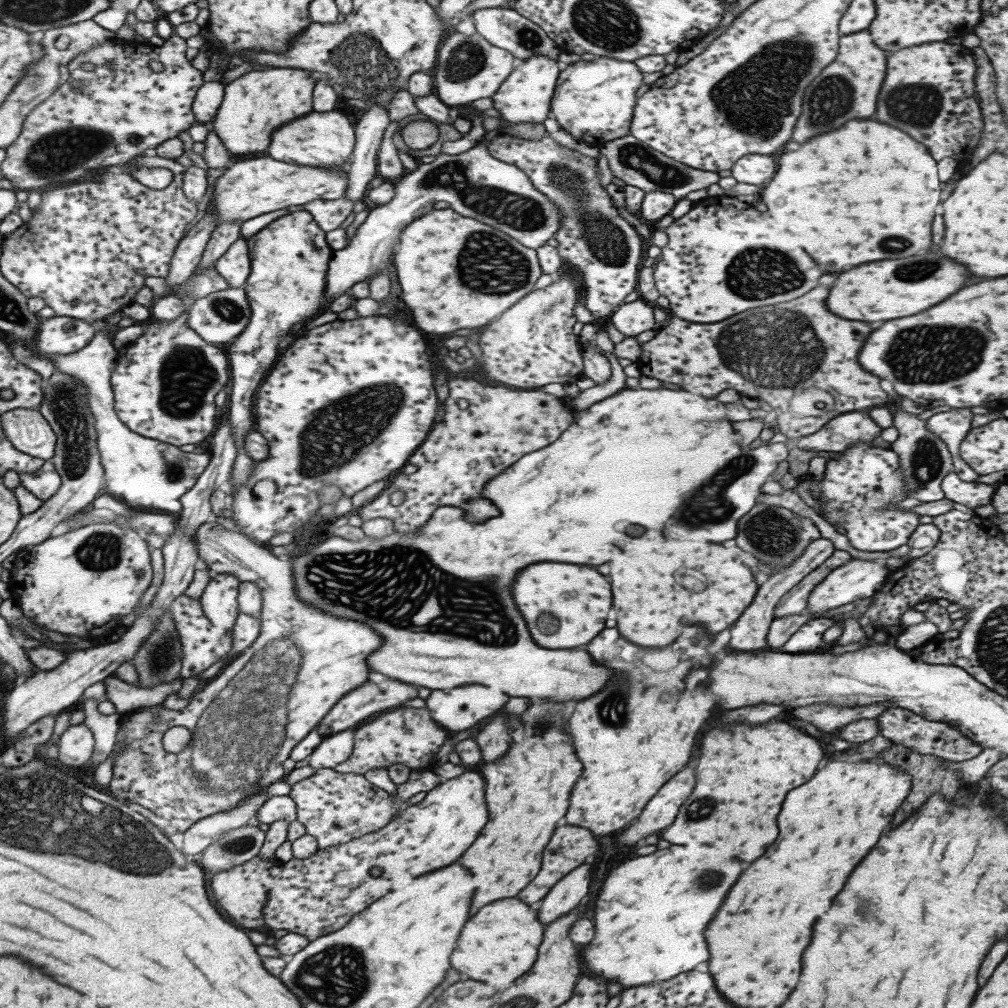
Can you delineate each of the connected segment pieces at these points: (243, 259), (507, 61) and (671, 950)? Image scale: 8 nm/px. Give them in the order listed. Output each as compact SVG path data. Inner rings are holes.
M239 236L220 258L217 258L213 269L225 280L229 288L237 288L245 282L250 272L250 262L246 240Z
M451 31L440 41L433 68L430 70L437 98L448 107L468 105L479 98L489 98L511 74L517 59L503 47L489 44L477 31L470 35Z
M669 846L619 864L599 890L593 914L595 938L581 952L583 966L593 976L619 982L626 989L668 981L705 962L705 924L741 870L739 860L721 860L711 846L697 846L695 850ZM679 874L689 876L679 880Z

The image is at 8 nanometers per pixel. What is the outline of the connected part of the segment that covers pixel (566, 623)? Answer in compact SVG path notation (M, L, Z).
M531 564L517 572L511 584L511 596L521 618L527 620L525 626L531 638L543 648L575 648L587 644L599 630L605 628L603 620L611 608L611 592L605 576L591 566L575 564Z

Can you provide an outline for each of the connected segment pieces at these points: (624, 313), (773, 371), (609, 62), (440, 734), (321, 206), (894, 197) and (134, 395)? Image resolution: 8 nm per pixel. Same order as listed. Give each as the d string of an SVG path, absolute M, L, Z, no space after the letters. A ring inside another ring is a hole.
M641 298L621 303L609 318L617 331L625 337L635 337L646 330L651 330L655 322L652 308Z
M815 286L813 290L809 290L807 294L795 300L767 304L767 306L763 304L763 306L750 308L711 324L687 322L675 315L668 315L667 325L659 328L649 342L639 345L640 352L635 366L643 376L656 378L661 382L669 382L669 384L677 384L679 388L701 394L705 398L716 396L727 388L734 389L739 395L765 402L769 402L771 396L781 398L785 392L791 392L791 396L795 396L797 392L803 392L805 388L825 390L833 398L833 410L823 412L819 418L807 418L807 430L791 430L791 434L786 435L786 438L793 441L798 437L813 434L834 416L860 411L863 408L886 406L890 400L879 386L879 380L867 374L857 364L857 354L867 334L871 332L871 326L867 322L843 320L831 314L825 308L827 290L829 290L827 286Z
M594 56L589 62L579 59L575 64L568 64L558 74L549 116L555 118L557 124L577 142L600 148L607 141L630 134L635 90L643 83L641 71L634 61L619 62L614 58Z
M399 708L355 728L352 753L333 770L363 775L372 768L386 769L391 763L404 764L410 770L433 770L432 760L448 736L449 732L431 718L426 708Z
M347 198L315 200L302 205L303 211L311 214L313 221L323 233L335 230L351 214L353 203Z
M849 120L847 124L839 126L839 130L831 130L827 134L819 134L817 138L809 138L797 150L781 154L779 162L777 162L775 176L763 188L761 200L763 200L769 216L775 218L779 224L783 224L785 230L789 230L793 236L797 236L799 246L819 266L823 266L827 272L837 272L837 270L849 270L851 266L859 266L859 264L873 262L873 260L905 258L905 256L913 256L919 250L927 250L931 246L931 220L933 220L933 208L935 208L935 204L939 204L939 194L941 194L941 190L939 190L935 162L919 142L915 142L914 138L909 138L901 130L887 126L883 122L877 122L877 120Z
M174 289L174 292L187 309L173 320L154 320L145 326L139 338L120 350L109 382L117 418L131 432L179 447L183 444L200 443L215 430L218 407L213 403L213 397L227 382L228 358L223 347L205 343L191 328L187 328L187 313L194 298L178 289Z

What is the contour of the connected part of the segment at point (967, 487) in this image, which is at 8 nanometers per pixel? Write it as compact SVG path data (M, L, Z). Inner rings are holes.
M949 472L941 479L940 489L947 500L964 504L973 510L977 506L989 504L996 488L977 481L963 482L953 472Z

